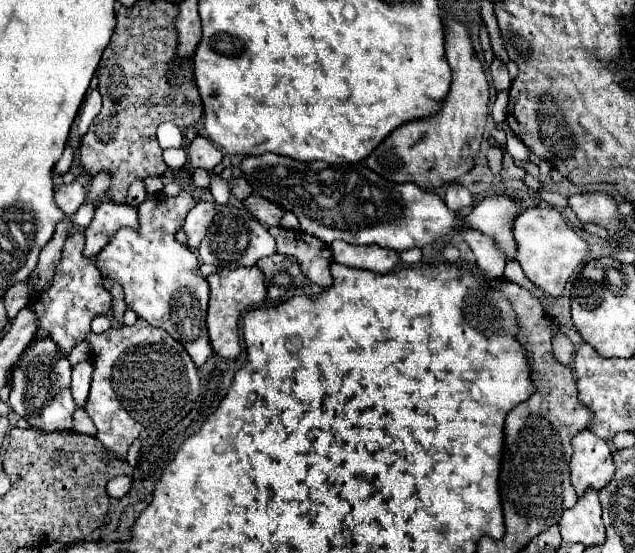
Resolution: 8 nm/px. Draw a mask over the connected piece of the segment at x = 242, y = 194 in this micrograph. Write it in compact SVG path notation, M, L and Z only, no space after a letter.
M243 176L235 178L235 180L233 180L233 184L231 184L231 192L233 192L233 196L235 196L237 200L245 200L245 198L251 194L249 182L247 182Z

